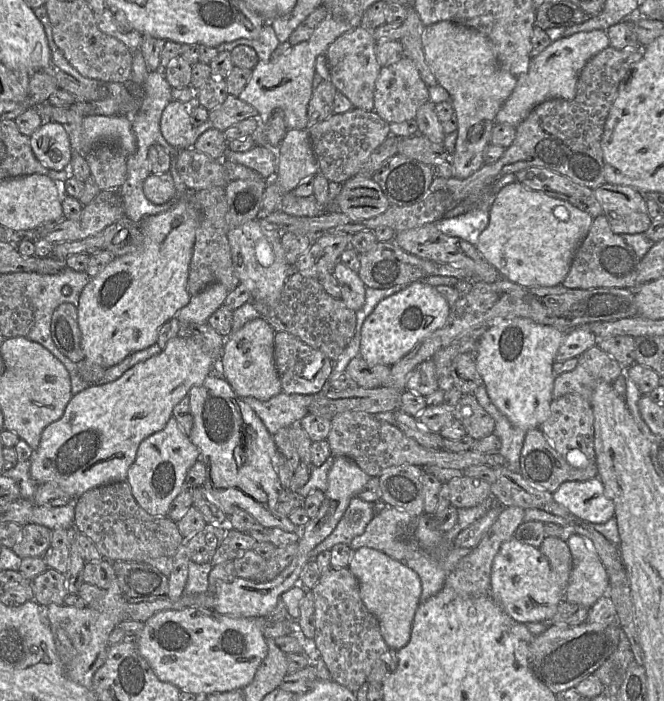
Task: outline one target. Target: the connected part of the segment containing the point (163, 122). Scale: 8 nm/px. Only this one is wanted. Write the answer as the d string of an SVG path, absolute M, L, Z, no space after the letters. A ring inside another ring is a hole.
M178 100L169 102L160 120L160 129L165 140L180 150L190 148L193 127L189 106Z

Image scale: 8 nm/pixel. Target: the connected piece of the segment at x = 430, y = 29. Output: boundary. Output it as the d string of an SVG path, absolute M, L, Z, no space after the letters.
M440 21L425 27L422 44L425 60L438 84L449 93L458 121L456 148L451 157L453 177L466 179L484 165L495 117L516 87L517 77L500 67L491 41L474 28Z

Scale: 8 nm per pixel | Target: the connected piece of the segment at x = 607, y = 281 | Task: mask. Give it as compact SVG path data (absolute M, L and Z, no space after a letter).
M604 214L593 219L591 228L577 249L562 286L570 289L604 287L635 288L637 268L641 259L623 237L612 232Z

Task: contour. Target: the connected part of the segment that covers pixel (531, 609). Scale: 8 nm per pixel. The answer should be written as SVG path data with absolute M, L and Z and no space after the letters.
M512 537L504 542L491 568L491 597L519 623L541 622L548 624L564 599L555 573L539 548L524 544Z

